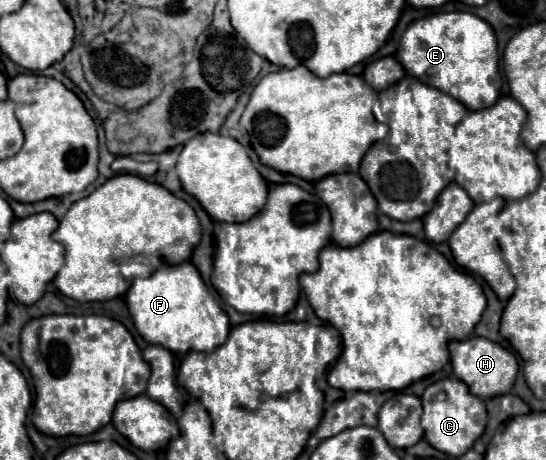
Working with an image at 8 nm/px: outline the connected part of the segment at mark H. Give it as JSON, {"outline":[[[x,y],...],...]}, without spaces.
{"outline":[[[472,334],[466,340],[454,340],[454,342],[450,342],[448,348],[450,348],[452,368],[454,368],[456,378],[466,382],[474,396],[484,400],[484,398],[492,398],[492,396],[510,392],[510,388],[516,380],[516,374],[518,374],[518,360],[510,350],[506,350],[504,346],[500,346],[488,338],[476,336],[476,334]]]}

